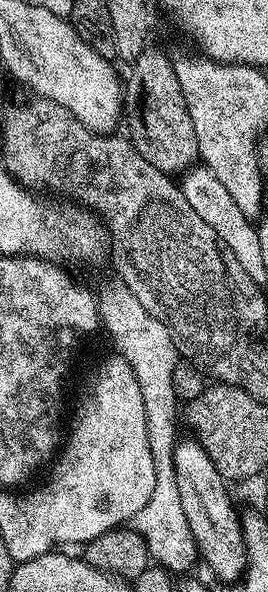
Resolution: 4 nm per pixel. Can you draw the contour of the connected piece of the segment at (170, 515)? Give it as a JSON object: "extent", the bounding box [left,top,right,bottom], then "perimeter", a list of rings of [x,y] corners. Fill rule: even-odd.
{"extent":[132,453,198,575],"perimeter":[[[173,453],[153,455],[155,469],[154,487],[146,503],[136,512],[132,525],[136,532],[142,534],[147,543],[149,556],[159,565],[176,575],[189,572],[194,561],[198,559],[196,543],[192,538],[186,513],[182,508],[178,492],[176,468],[173,465]]]}

